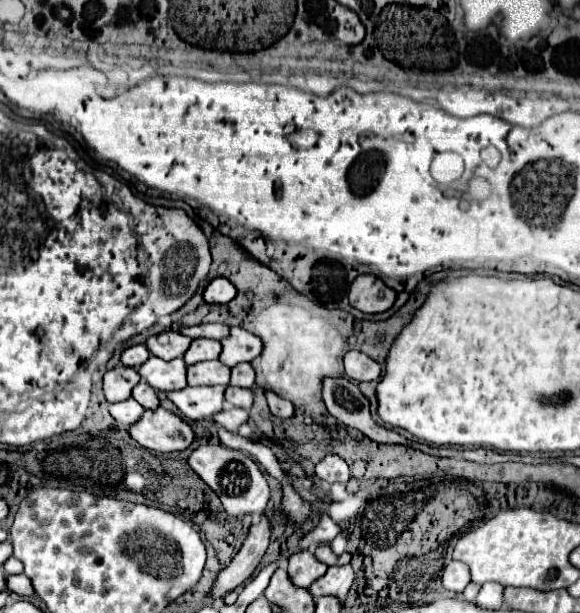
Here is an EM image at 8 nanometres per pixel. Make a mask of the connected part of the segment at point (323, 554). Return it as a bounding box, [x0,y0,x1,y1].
[315,544,339,566]

